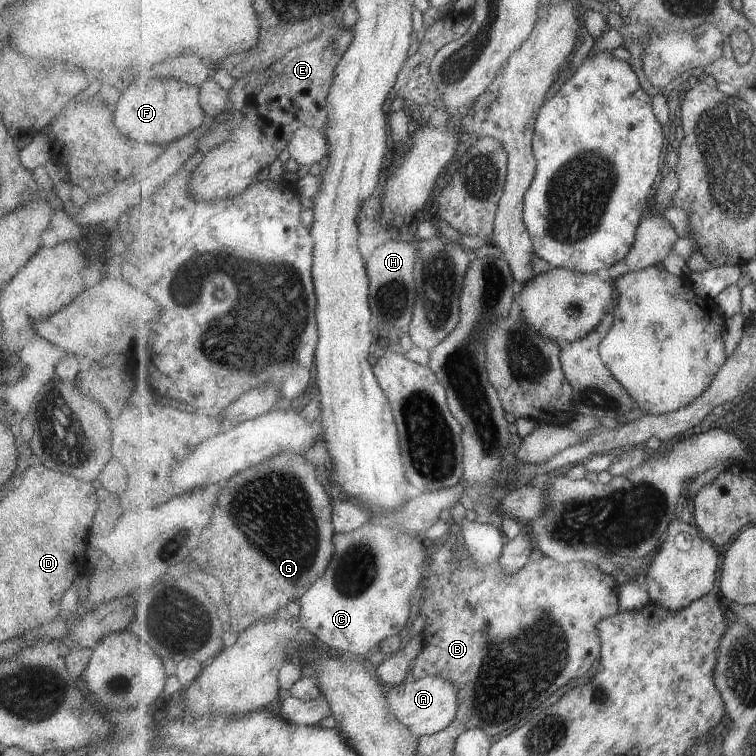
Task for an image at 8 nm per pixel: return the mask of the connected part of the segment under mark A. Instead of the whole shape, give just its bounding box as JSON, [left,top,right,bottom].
[387,677,460,738]

